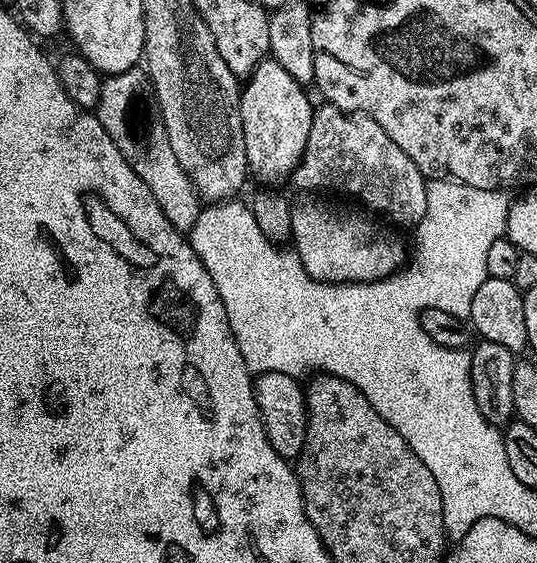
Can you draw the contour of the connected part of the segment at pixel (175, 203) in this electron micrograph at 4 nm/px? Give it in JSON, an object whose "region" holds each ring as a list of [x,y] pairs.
{"region":[[[141,65],[128,68],[128,72],[103,77],[96,113],[108,136],[112,136],[124,148],[126,159],[130,161],[134,171],[144,180],[144,184],[148,184],[148,188],[152,188],[152,196],[156,196],[156,204],[160,204],[160,210],[164,212],[164,216],[168,216],[168,222],[177,230],[189,232],[196,224],[204,203],[188,172],[180,168],[180,160],[176,160],[176,152],[172,152],[172,144],[168,144],[166,129],[161,124],[155,125],[155,130],[150,134],[150,142],[154,145],[151,150],[145,150],[130,135],[130,105],[141,92],[142,85],[145,87],[147,82],[148,75]]]}

